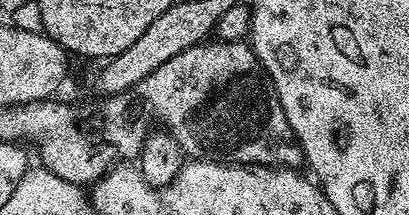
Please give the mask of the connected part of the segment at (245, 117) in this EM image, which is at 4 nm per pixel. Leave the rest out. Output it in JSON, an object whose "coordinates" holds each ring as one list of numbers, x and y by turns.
{"coordinates":[[206,41,195,44,191,49,183,49,183,53,171,57,171,61,163,61,163,65,159,65,159,69,155,69,155,73,151,73,143,82,137,84,135,95,138,95,138,97,145,102,145,107,151,114,157,115,158,121,166,127,162,128,164,128,172,138,177,140,177,144,181,146,181,150,186,156,216,157,218,160,227,163,236,163,238,165,280,165,285,169,297,169,302,166,303,156,301,149,297,146,289,130,289,122,285,119,285,114,283,113,280,103,274,101,267,92,257,55,253,52,253,48,248,42]]}

